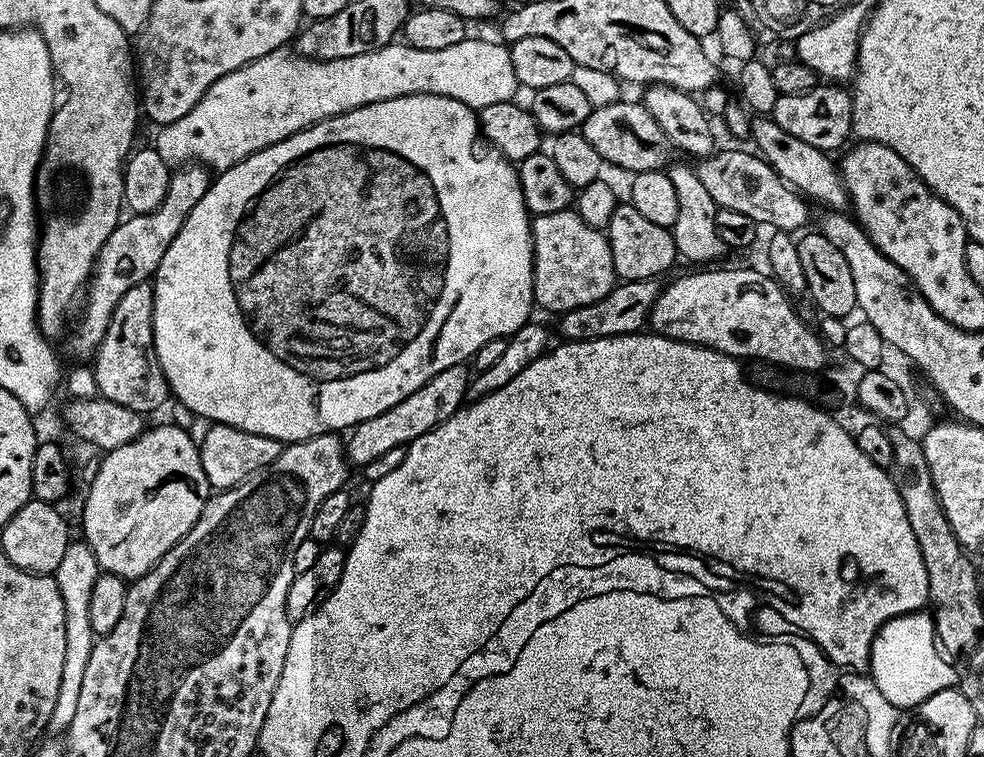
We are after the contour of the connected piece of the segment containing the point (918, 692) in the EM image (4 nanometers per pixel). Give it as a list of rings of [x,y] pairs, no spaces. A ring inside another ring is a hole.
[[[924,601],[922,606],[913,612],[899,613],[885,617],[870,634],[871,640],[884,640],[886,658],[908,658],[908,664],[902,670],[891,674],[897,682],[891,686],[891,701],[899,709],[922,708],[922,702],[942,690],[956,688],[960,683],[960,673],[950,660],[942,658],[936,643],[936,607]]]

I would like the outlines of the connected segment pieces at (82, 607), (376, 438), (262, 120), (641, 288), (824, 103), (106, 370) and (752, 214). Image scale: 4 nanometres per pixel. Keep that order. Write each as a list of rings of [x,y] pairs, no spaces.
[[[83,542],[69,543],[54,579],[62,594],[62,606],[66,610],[66,662],[62,662],[62,683],[58,686],[58,702],[54,702],[54,714],[50,714],[47,731],[67,733],[74,713],[78,710],[78,694],[82,691],[82,677],[86,675],[86,662],[90,662],[90,650],[94,643],[94,633],[90,626],[90,590],[99,578],[102,569],[94,558],[90,546]]]
[[[455,364],[442,370],[437,376],[430,378],[430,382],[414,390],[414,394],[398,402],[398,406],[390,406],[390,410],[374,418],[366,418],[351,429],[346,436],[346,459],[349,465],[372,464],[375,460],[382,459],[387,452],[400,447],[403,449],[422,434],[434,430],[443,420],[449,420],[466,400],[470,379],[470,372],[466,369],[464,364]]]
[[[464,39],[461,44],[446,46],[446,50],[418,50],[417,48],[411,48],[409,44],[403,42],[393,42],[387,44],[384,48],[380,48],[378,52],[354,54],[354,58],[350,58],[349,60],[308,60],[305,56],[301,56],[295,51],[281,50],[279,52],[266,54],[261,60],[250,62],[246,66],[242,66],[238,70],[234,70],[230,74],[218,78],[218,82],[214,82],[214,86],[210,86],[206,90],[206,94],[198,102],[198,106],[194,106],[194,110],[190,110],[190,114],[185,114],[183,118],[178,118],[178,122],[170,122],[169,124],[163,125],[163,127],[157,131],[160,133],[157,134],[156,140],[154,140],[154,146],[158,150],[158,154],[162,154],[162,162],[166,162],[169,166],[188,166],[195,161],[197,165],[219,174],[224,172],[229,166],[242,162],[244,157],[254,154],[258,149],[265,148],[266,146],[274,146],[276,140],[290,138],[293,132],[300,132],[302,129],[308,127],[309,124],[317,124],[319,120],[323,120],[330,116],[336,116],[342,110],[360,108],[363,105],[370,106],[377,100],[402,98],[405,94],[410,92],[415,92],[416,94],[434,94],[438,92],[446,98],[465,101],[469,108],[479,110],[486,106],[490,106],[498,100],[512,100],[513,97],[515,97],[514,94],[516,91],[518,91],[518,85],[516,83],[516,75],[514,74],[514,62],[512,61],[509,45],[504,42],[498,45],[491,45],[488,42]]]
[[[659,279],[625,280],[617,283],[610,294],[606,294],[606,298],[598,298],[598,302],[590,302],[590,306],[578,306],[569,312],[559,313],[560,332],[564,335],[561,337],[565,341],[590,342],[594,338],[614,338],[643,332],[661,287]]]
[[[820,82],[815,88],[806,90],[806,94],[780,96],[778,102],[774,102],[770,118],[778,122],[786,134],[794,134],[794,138],[832,154],[835,148],[843,149],[852,136],[852,93],[839,83]]]
[[[145,282],[130,286],[130,290],[122,294],[122,302],[114,306],[114,318],[110,318],[110,326],[106,326],[106,338],[102,338],[94,357],[97,393],[103,399],[118,402],[118,406],[126,406],[126,410],[141,414],[156,412],[170,400],[170,389],[156,357],[153,322],[152,284]]]
[[[732,146],[736,148],[728,148],[725,152],[721,150],[713,151],[711,154],[703,157],[695,165],[698,178],[702,178],[702,186],[706,186],[706,191],[710,194],[710,198],[714,198],[717,208],[725,208],[726,210],[739,210],[741,214],[746,214],[746,218],[754,218],[757,226],[769,224],[769,229],[778,232],[795,233],[796,228],[803,229],[804,223],[808,220],[809,201],[801,196],[795,188],[789,188],[784,183],[783,178],[771,168],[755,151],[743,152],[743,147]]]

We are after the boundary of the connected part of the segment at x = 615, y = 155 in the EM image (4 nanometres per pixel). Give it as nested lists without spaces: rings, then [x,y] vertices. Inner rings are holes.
[[[618,99],[612,104],[593,107],[582,131],[586,142],[598,150],[605,165],[612,167],[613,164],[627,174],[659,172],[669,163],[670,145],[666,134],[662,134],[658,122],[654,122],[650,110],[646,110],[643,103],[635,104]]]

